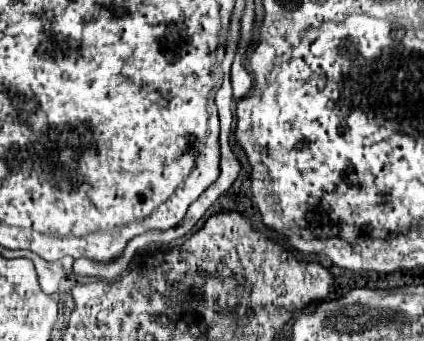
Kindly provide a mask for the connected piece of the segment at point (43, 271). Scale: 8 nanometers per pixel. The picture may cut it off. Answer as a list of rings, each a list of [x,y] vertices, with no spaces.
[[[17,251],[17,257],[27,257],[33,261],[35,269],[37,269],[37,275],[39,275],[39,283],[41,283],[41,289],[47,293],[47,295],[53,295],[57,291],[57,285],[59,281],[71,273],[71,265],[73,265],[73,259],[71,257],[63,257],[59,261],[53,261],[53,263],[47,263],[43,261],[39,255],[35,255],[33,251]]]

